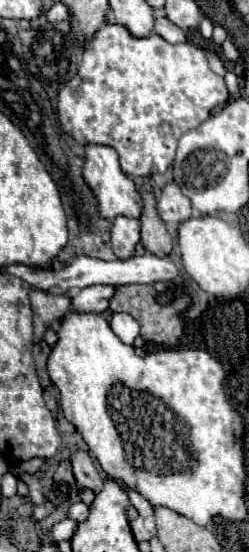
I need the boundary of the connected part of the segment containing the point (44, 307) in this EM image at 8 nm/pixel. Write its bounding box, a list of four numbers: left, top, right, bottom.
[30,289,72,341]

